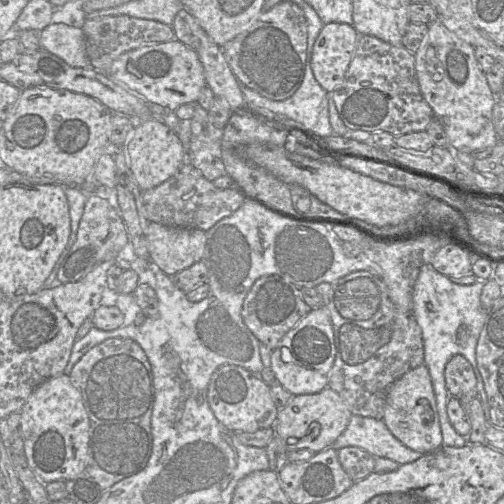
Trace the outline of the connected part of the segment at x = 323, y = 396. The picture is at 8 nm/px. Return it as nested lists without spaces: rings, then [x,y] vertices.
[[[329,387],[314,394],[293,395],[288,404],[279,409],[274,424],[275,436],[279,437],[287,452],[309,449],[314,453],[329,448],[345,430],[352,416],[344,399]]]

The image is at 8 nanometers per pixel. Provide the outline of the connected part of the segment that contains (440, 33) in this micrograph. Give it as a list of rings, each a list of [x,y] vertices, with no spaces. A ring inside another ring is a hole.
[[[438,19],[428,25],[428,33],[415,53],[415,71],[421,94],[439,120],[446,133],[448,144],[461,152],[476,152],[495,146],[499,140],[492,121],[492,110],[497,101],[480,69],[474,54],[475,48],[449,31]]]

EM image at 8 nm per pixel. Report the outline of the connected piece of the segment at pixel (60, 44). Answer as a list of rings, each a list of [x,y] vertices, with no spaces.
[[[64,23],[49,24],[41,31],[40,47],[58,56],[71,67],[90,66],[81,28]]]

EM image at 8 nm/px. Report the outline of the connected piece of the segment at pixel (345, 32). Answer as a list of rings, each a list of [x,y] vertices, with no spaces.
[[[335,22],[323,25],[313,45],[311,69],[326,92],[332,93],[344,79],[358,37],[352,25]]]

